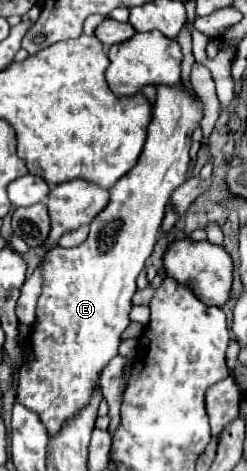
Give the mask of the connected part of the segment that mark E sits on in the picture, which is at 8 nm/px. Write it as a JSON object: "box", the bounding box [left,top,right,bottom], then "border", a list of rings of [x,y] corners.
{"box":[17,86,203,436],"border":[[[159,86],[157,102],[153,106],[153,118],[147,128],[147,142],[143,146],[139,162],[109,190],[109,204],[91,222],[89,238],[75,248],[57,246],[45,256],[43,292],[37,302],[37,324],[33,326],[33,334],[31,334],[31,348],[35,352],[35,362],[29,368],[21,368],[19,372],[17,402],[39,412],[41,420],[49,430],[49,436],[57,434],[61,430],[61,424],[89,402],[103,366],[113,356],[117,356],[117,348],[121,342],[119,336],[131,322],[129,320],[129,312],[133,306],[131,298],[137,290],[135,278],[143,270],[149,256],[153,254],[157,232],[165,216],[165,208],[169,204],[171,192],[187,180],[185,176],[191,160],[189,158],[191,134],[199,126],[201,118],[203,118],[203,104],[199,98],[191,98],[187,88]]]}

